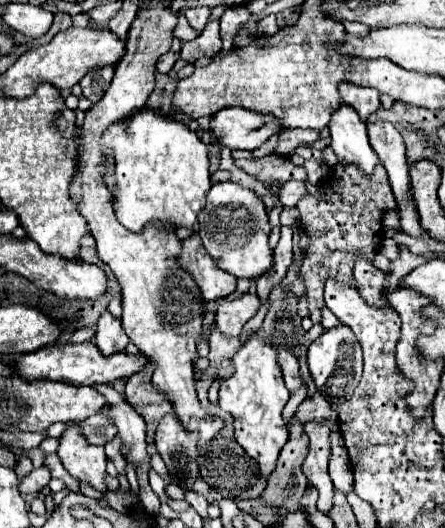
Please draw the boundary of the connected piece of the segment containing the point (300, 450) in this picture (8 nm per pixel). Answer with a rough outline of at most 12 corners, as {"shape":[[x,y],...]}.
{"shape":[[290,419],[290,439],[262,499],[300,509],[308,487],[302,461],[308,453],[304,423]]}

